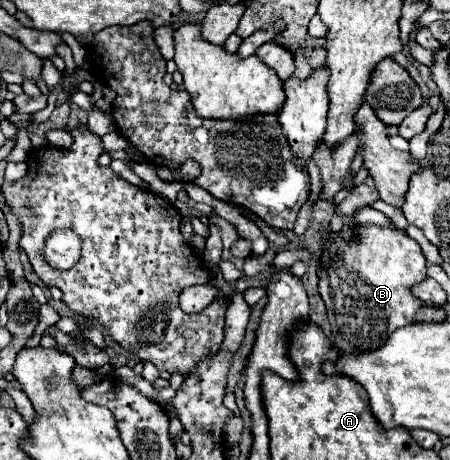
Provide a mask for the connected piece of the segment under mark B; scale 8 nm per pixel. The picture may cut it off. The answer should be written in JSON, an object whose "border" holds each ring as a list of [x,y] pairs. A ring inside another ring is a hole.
{"border":[[[316,216],[310,226],[322,236],[322,248],[320,248],[320,272],[318,272],[318,290],[322,300],[326,302],[328,320],[332,326],[332,336],[340,352],[370,352],[380,348],[388,336],[408,326],[414,320],[414,314],[422,306],[418,298],[412,296],[410,288],[412,284],[426,278],[426,258],[418,246],[416,240],[412,240],[404,230],[398,230],[394,224],[376,226],[376,224],[356,224],[354,238],[346,244],[346,240],[330,230],[328,218]]]}

